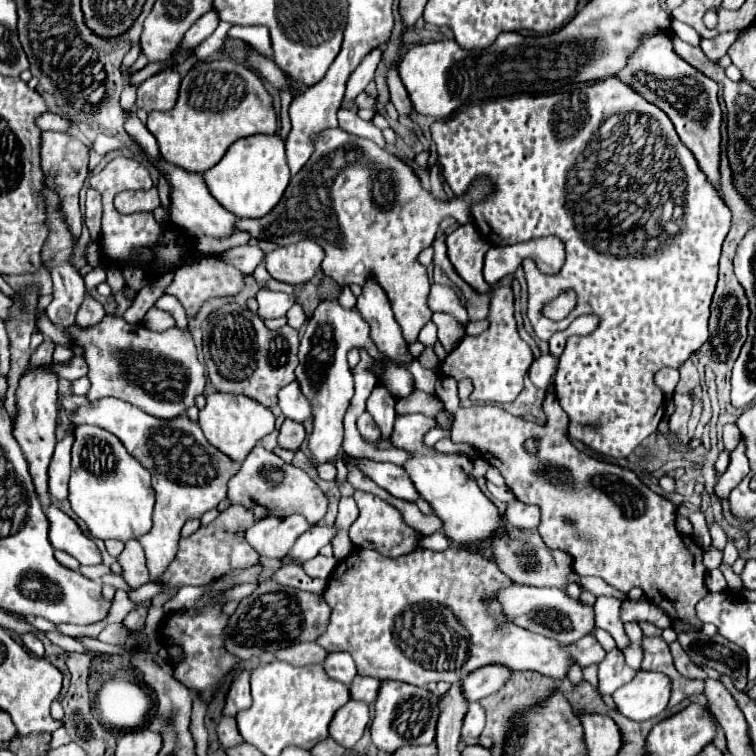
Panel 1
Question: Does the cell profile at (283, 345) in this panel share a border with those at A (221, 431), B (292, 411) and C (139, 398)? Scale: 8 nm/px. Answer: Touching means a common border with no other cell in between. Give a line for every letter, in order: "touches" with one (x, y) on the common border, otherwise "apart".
A: touches (244, 395)
B: touches (281, 388)
C: touches (204, 368)

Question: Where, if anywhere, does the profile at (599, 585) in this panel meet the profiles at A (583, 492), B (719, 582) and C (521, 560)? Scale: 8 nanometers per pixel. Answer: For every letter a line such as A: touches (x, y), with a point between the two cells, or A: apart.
A: touches (601, 578)
B: apart
C: touches (566, 576)

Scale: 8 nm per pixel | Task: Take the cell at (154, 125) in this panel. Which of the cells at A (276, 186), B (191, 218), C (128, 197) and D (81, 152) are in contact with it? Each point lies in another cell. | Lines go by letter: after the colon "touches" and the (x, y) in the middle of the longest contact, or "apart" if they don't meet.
A: touches (233, 143)
B: touches (181, 167)
C: apart
D: apart

